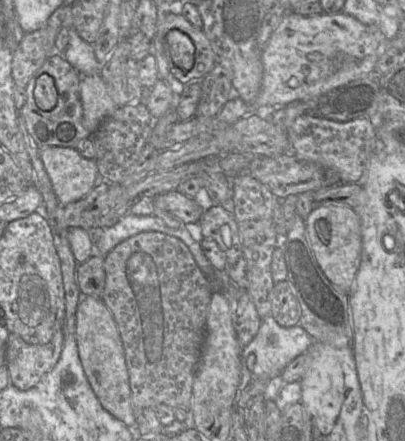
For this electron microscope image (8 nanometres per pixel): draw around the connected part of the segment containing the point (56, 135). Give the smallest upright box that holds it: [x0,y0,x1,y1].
[20,54,91,148]

